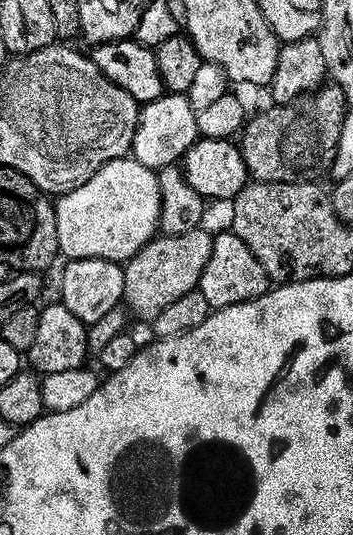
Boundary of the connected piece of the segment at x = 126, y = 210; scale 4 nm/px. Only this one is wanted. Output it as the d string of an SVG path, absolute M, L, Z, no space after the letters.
M120 159L111 162L103 168L100 173L96 173L94 177L90 177L86 183L79 186L78 189L71 193L60 196L57 201L55 210L55 223L57 225L57 235L59 236L59 251L68 262L73 261L113 261L116 263L130 263L146 245L150 245L156 240L157 234L160 232L159 220L161 219L161 211L163 210L163 192L159 186L160 178L156 176L150 169L146 169L144 165L140 165L134 159Z

